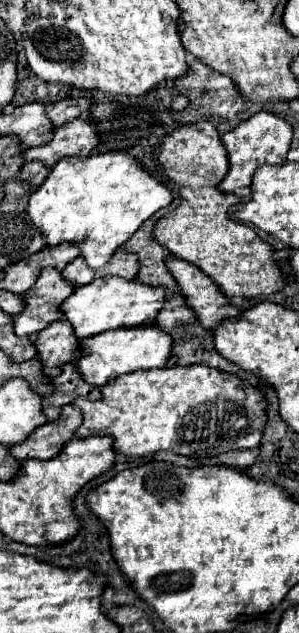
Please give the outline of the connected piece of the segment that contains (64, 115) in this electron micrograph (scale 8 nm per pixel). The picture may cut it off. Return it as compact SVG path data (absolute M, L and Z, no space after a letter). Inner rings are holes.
M65 98L57 104L53 104L47 110L47 116L55 126L63 126L63 124L67 124L79 116L85 116L89 112L89 108L91 108L89 98Z

